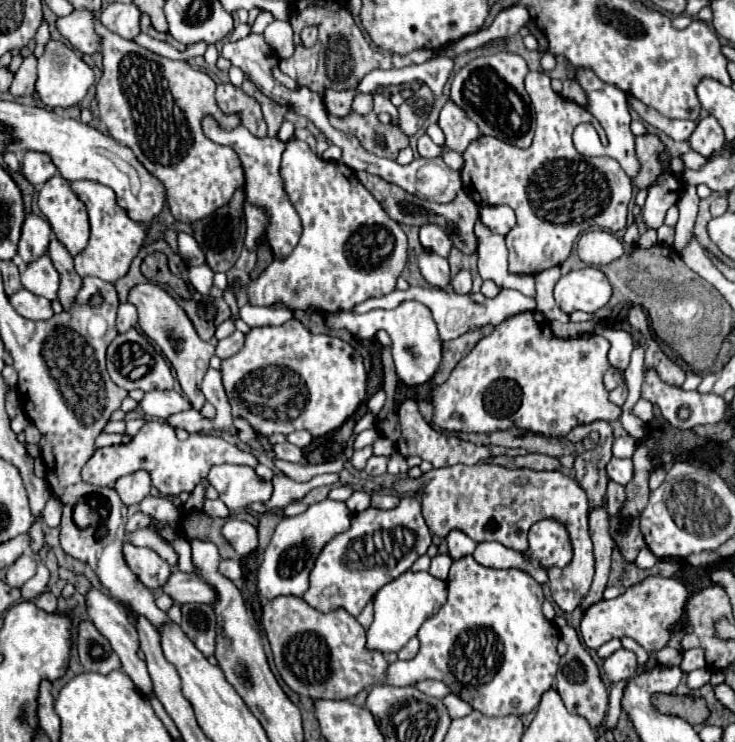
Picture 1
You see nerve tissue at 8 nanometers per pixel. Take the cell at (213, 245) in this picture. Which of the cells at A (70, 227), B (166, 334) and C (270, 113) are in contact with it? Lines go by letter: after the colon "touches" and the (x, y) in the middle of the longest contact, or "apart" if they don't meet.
A: apart
B: apart
C: apart

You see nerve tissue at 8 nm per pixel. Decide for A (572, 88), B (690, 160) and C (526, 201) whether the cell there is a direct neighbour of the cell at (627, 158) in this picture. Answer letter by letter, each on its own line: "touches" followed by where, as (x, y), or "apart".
A: touches (582, 90)
B: apart
C: touches (599, 123)

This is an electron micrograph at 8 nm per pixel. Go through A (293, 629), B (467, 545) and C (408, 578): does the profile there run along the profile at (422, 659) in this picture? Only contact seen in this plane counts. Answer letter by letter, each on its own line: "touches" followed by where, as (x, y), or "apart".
A: touches (384, 673)
B: touches (462, 557)
C: touches (438, 609)

